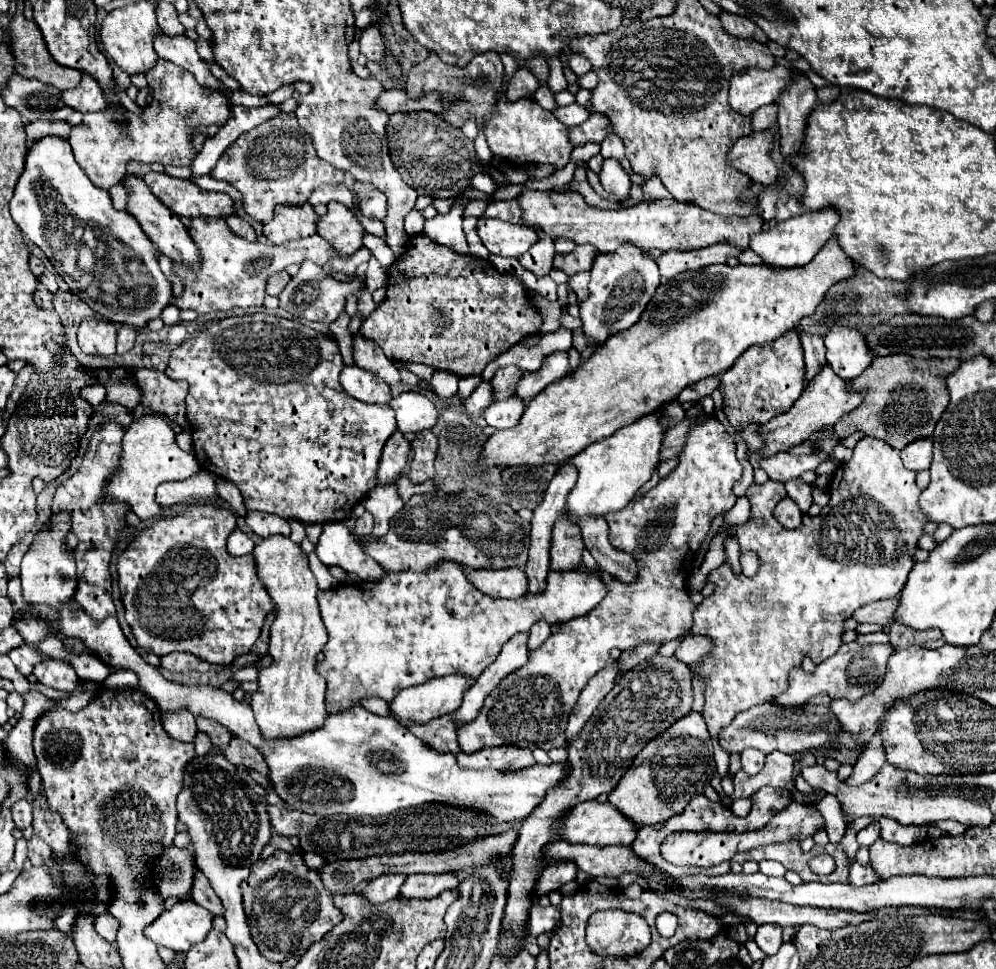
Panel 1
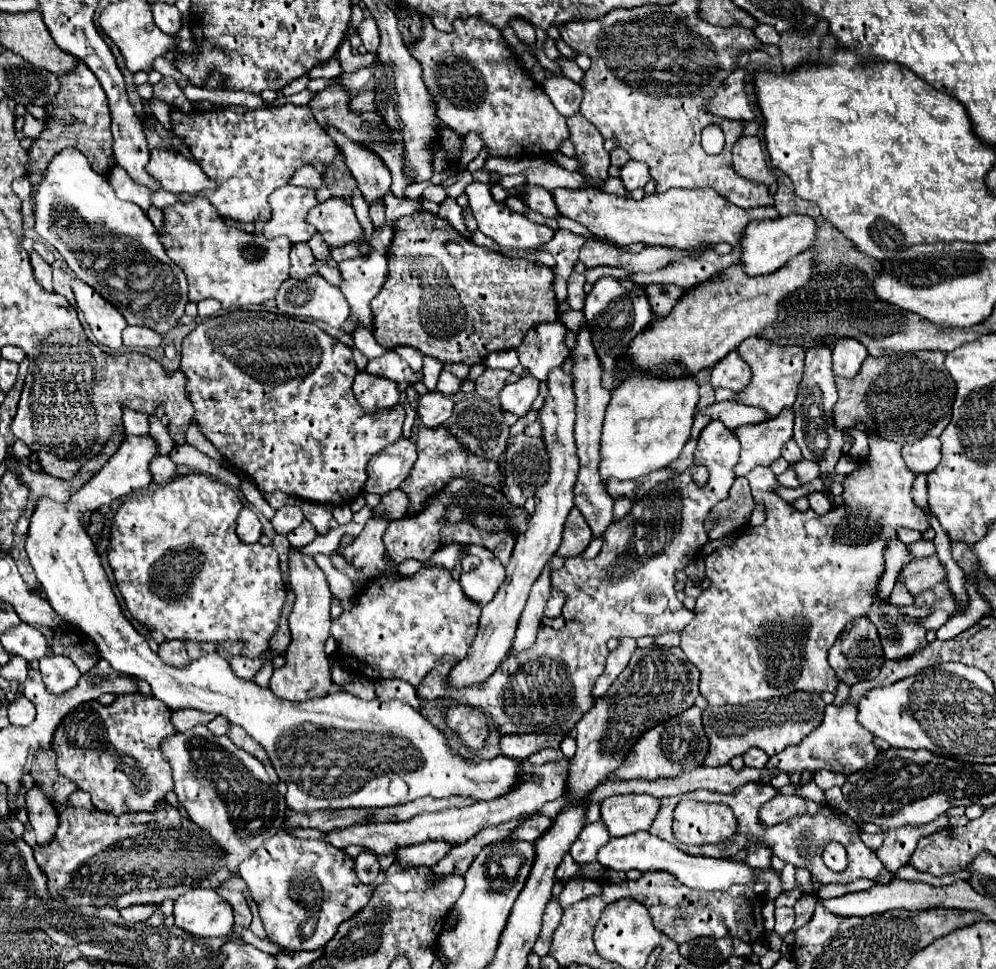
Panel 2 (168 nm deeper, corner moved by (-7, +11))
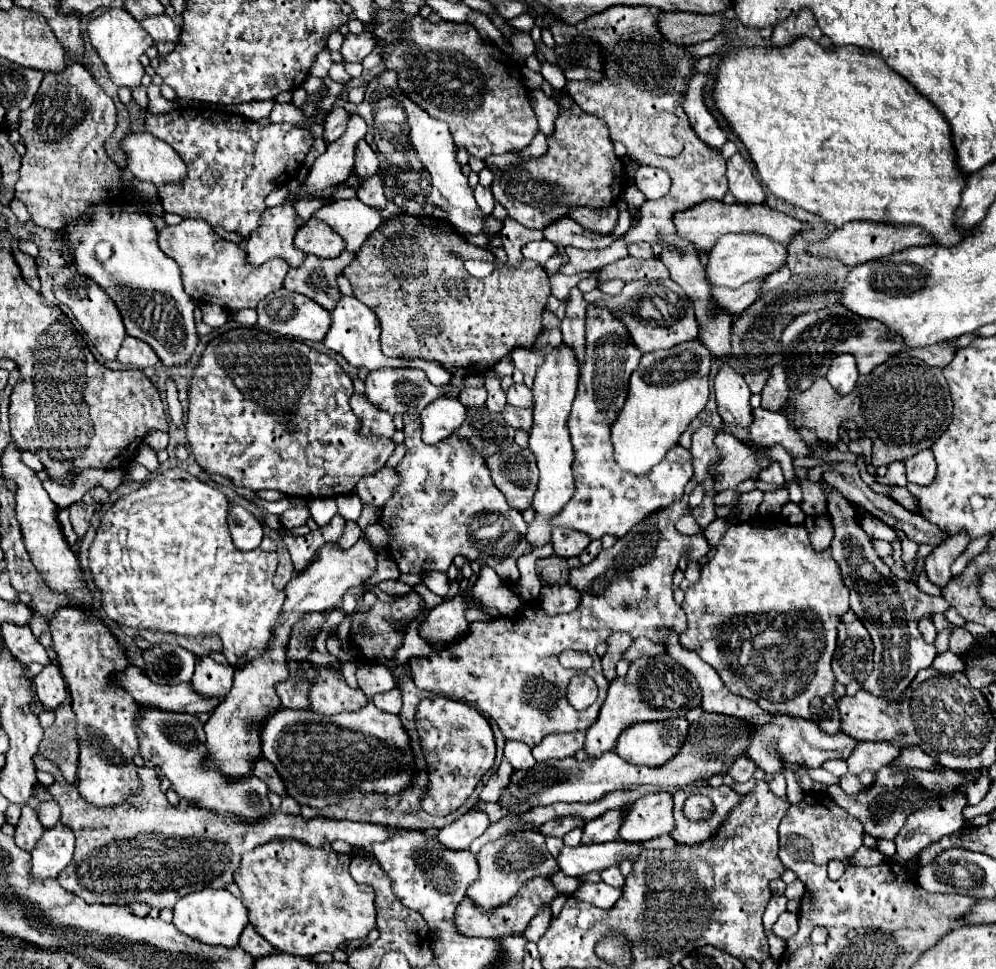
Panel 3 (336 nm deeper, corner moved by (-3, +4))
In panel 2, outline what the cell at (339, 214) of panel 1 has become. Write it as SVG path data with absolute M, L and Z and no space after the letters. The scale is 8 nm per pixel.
M331 197L329 201L319 203L309 211L307 221L331 247L349 245L363 239L363 229L355 217L355 211L343 197Z

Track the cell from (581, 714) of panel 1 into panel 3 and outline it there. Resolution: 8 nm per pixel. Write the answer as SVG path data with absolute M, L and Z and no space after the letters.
M617 632L617 634L609 636L609 640L607 640L607 652L601 658L607 680L615 678L615 664L621 660L623 650L627 650L631 642L633 642L633 638L629 634L625 634L625 632Z

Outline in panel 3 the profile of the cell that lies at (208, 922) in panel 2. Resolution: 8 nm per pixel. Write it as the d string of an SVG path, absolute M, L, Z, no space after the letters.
M203 888L201 892L193 892L183 896L173 908L173 924L179 932L211 946L235 948L239 944L243 928L249 924L249 910L243 906L239 898L235 898L229 890L221 888Z

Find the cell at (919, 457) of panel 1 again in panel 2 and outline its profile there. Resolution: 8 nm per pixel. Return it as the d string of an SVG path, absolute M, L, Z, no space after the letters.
M923 437L913 445L903 445L903 459L913 473L931 473L941 461L941 441L937 437Z

